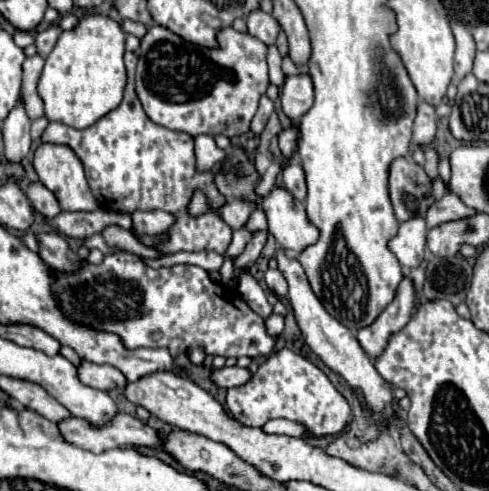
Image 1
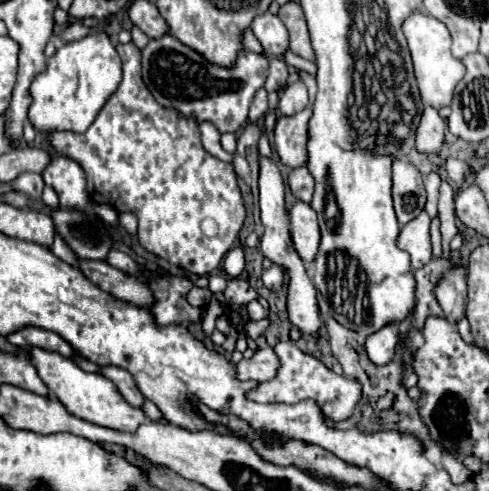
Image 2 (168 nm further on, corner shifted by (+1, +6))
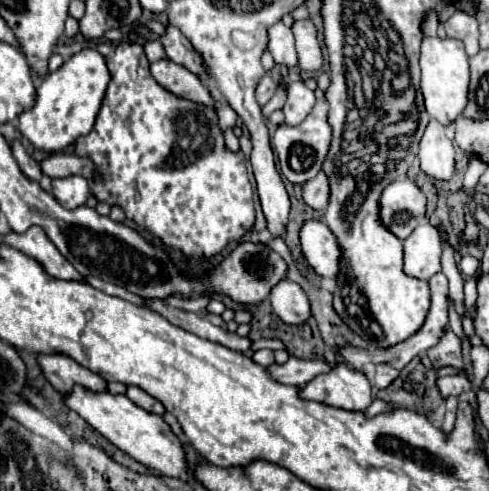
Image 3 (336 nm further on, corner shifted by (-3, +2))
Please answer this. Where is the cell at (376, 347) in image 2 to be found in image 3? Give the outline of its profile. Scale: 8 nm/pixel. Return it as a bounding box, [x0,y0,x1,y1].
[374,365,398,389]

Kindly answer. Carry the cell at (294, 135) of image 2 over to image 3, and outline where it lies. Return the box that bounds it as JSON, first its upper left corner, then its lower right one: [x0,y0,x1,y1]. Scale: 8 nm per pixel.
[272,89,332,185]

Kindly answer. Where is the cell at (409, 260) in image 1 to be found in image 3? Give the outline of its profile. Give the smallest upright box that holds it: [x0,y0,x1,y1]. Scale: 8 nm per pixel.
[404,223,442,281]

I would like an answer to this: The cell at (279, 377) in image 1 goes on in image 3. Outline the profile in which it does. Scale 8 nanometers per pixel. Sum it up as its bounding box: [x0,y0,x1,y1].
[300,363,372,411]

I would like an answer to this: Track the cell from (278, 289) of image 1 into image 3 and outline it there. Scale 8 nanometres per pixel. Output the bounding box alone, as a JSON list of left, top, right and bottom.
[270,281,310,325]

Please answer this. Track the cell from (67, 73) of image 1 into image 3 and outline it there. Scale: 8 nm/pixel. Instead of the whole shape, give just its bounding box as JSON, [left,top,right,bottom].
[18,49,106,153]

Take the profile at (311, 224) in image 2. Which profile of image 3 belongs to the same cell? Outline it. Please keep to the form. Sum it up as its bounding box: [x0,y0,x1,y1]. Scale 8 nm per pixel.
[300,221,342,279]

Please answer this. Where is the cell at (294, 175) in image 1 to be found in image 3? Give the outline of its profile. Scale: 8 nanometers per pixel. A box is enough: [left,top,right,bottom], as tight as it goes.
[302,171,330,211]

